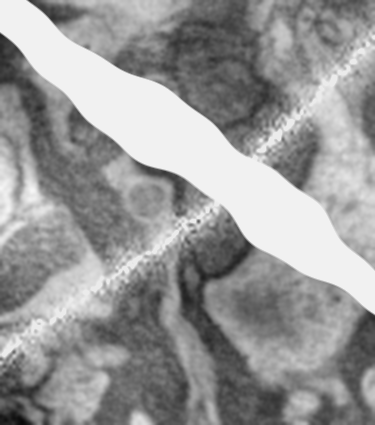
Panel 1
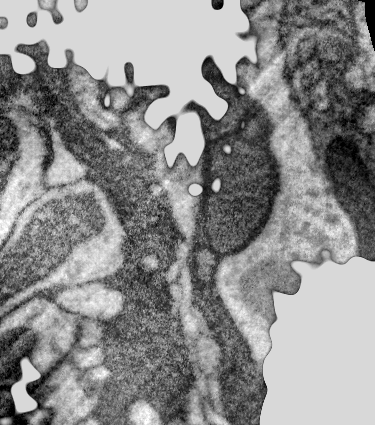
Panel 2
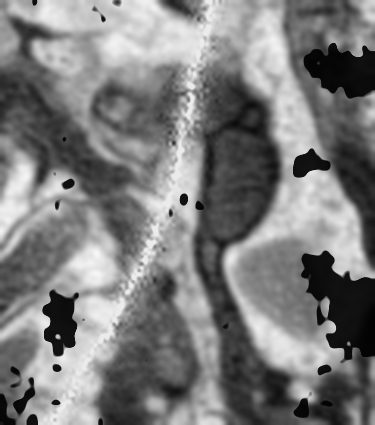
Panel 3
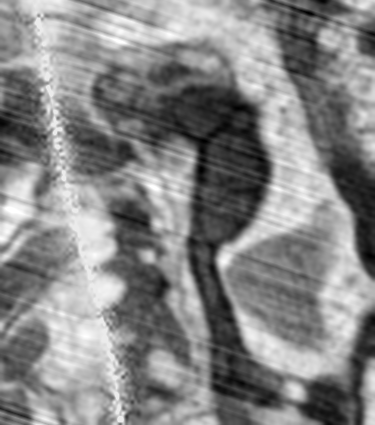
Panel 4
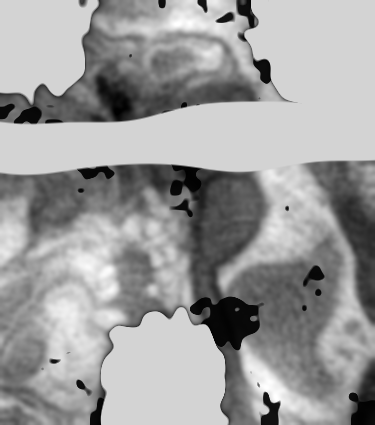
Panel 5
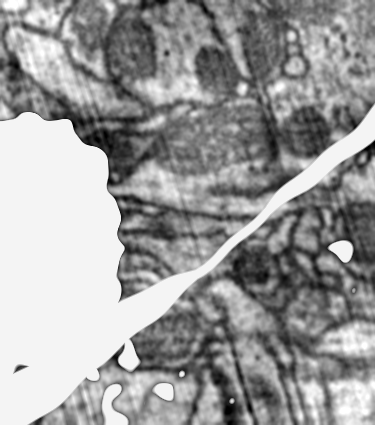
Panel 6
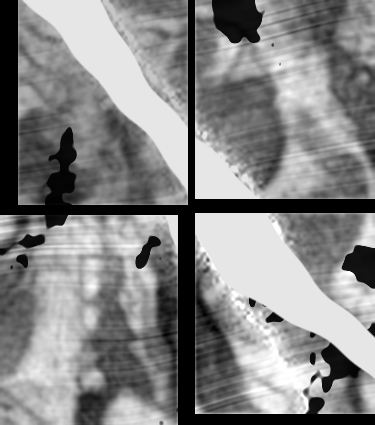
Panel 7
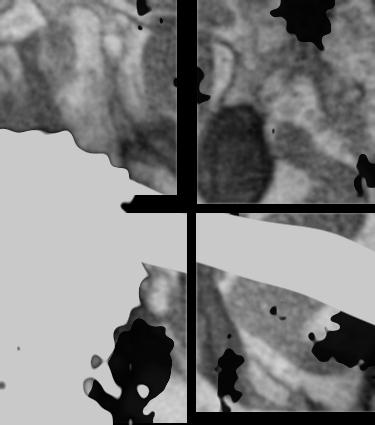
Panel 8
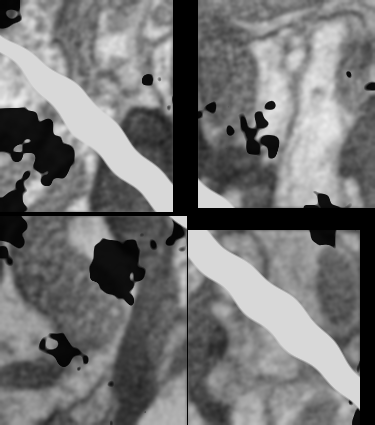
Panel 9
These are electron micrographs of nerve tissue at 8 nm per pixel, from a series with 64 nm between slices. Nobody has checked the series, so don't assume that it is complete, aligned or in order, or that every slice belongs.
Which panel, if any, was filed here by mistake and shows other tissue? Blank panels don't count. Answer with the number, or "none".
6

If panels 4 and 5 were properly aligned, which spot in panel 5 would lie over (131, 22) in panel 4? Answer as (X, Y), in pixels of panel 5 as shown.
(134, 10)

